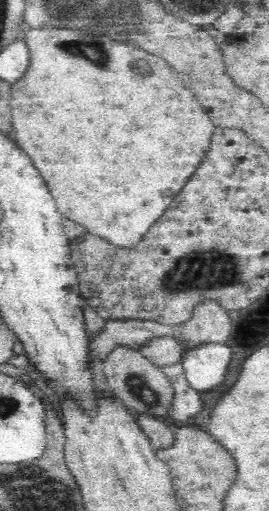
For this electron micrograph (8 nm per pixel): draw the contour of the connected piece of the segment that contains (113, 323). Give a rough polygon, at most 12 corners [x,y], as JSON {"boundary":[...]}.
{"boundary":[[108,320],[91,335],[91,358],[119,345],[137,349],[175,327],[153,320]]}

